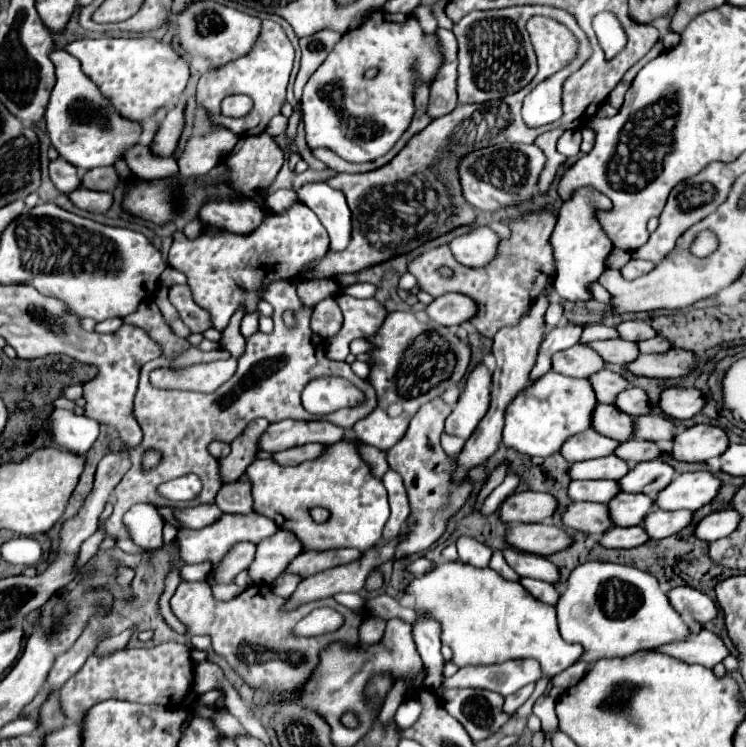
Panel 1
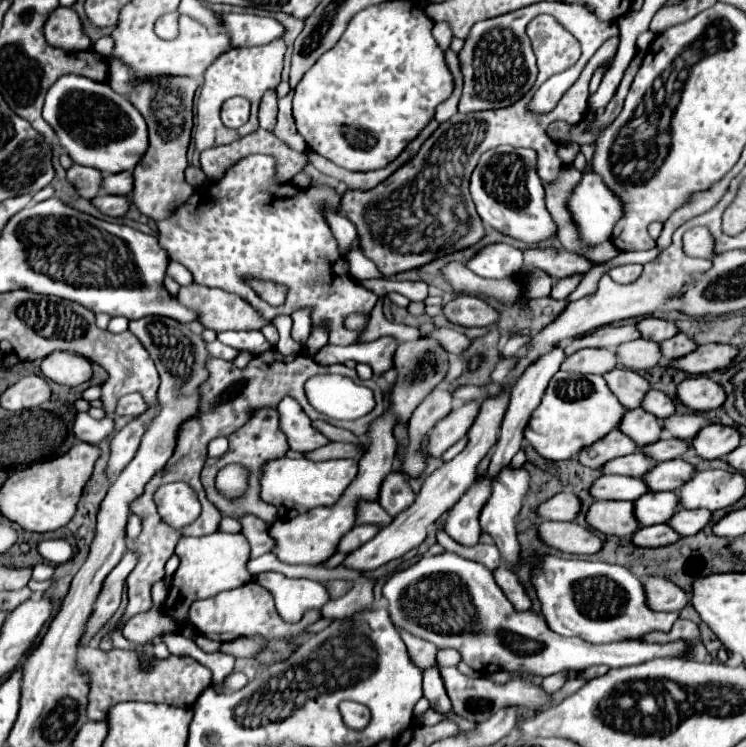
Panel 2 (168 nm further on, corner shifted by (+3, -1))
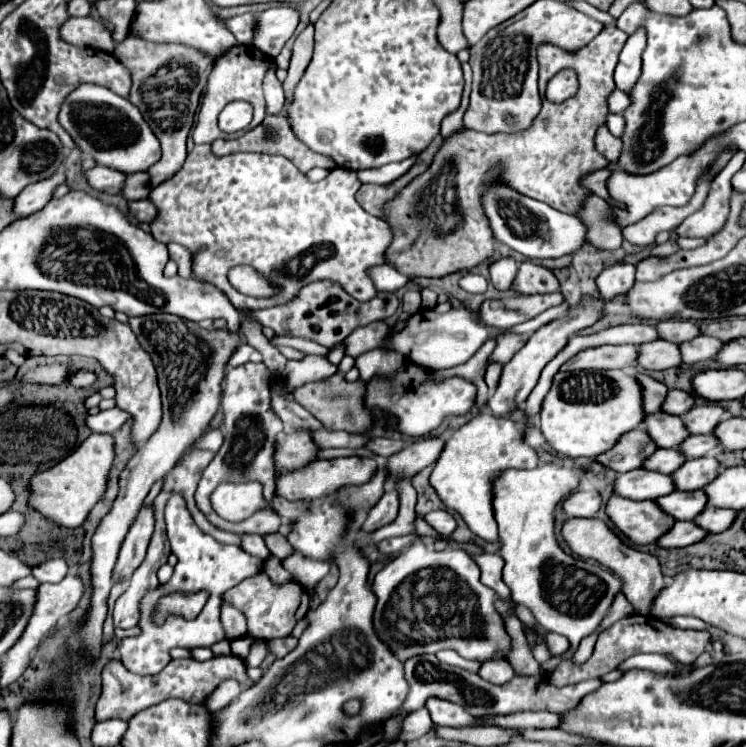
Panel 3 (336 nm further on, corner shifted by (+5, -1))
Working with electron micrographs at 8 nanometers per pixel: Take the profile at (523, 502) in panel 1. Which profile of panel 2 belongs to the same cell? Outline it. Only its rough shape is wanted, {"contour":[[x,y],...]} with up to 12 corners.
{"contour":[[559,492],[543,504],[541,518],[575,520],[579,498],[573,492]]}

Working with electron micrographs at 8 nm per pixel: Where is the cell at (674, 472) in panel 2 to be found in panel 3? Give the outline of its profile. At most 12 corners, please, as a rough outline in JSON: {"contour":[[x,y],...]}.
{"contour":[[715,458],[687,460],[673,474],[679,490],[699,490],[715,480]]}

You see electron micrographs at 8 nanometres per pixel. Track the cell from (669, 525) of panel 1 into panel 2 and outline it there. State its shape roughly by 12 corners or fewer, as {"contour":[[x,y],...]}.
{"contour":[[683,510],[671,528],[679,536],[697,534],[709,520],[709,510]]}

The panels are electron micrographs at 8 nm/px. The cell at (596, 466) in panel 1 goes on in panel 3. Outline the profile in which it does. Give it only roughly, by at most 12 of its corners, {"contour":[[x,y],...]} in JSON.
{"contour":[[659,448],[643,468],[673,474],[687,458]]}

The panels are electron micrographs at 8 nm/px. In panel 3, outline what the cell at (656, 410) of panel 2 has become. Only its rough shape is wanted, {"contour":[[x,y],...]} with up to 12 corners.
{"contour":[[669,390],[665,412],[687,414],[695,396],[683,390]]}

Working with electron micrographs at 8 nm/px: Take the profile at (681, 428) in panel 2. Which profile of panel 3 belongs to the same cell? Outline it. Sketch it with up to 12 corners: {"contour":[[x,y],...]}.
{"contour":[[701,404],[681,418],[691,434],[713,434],[725,408]]}

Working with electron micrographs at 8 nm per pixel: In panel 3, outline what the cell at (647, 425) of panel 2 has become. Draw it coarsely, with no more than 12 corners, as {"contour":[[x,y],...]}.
{"contour":[[645,416],[659,448],[677,448],[689,436],[681,416]]}

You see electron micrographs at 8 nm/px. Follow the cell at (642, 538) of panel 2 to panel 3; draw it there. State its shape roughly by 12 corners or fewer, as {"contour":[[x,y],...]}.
{"contour":[[693,522],[675,526],[657,544],[685,548],[701,542],[707,530]]}

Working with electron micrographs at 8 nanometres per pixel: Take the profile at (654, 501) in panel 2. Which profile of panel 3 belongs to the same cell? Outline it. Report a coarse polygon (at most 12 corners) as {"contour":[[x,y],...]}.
{"contour":[[671,492],[657,504],[677,520],[695,520],[707,494]]}

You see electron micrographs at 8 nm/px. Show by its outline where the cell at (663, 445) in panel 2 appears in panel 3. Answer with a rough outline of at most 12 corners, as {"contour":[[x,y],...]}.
{"contour":[[689,436],[679,448],[687,458],[701,458],[717,446],[709,436]]}

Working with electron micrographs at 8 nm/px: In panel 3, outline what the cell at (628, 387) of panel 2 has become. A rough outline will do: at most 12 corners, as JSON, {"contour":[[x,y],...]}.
{"contour":[[637,376],[643,408],[659,412],[669,388],[651,376]]}

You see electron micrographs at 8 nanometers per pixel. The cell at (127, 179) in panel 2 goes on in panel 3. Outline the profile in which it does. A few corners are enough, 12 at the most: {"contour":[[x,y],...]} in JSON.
{"contour":[[147,172],[129,174],[123,186],[127,200],[147,200],[153,190]]}

